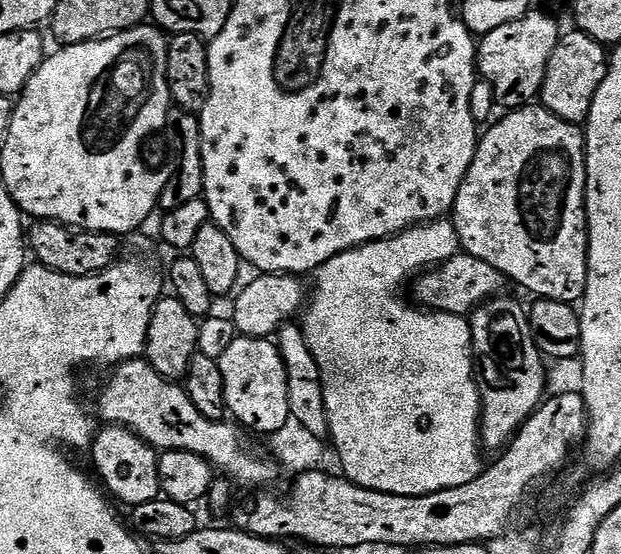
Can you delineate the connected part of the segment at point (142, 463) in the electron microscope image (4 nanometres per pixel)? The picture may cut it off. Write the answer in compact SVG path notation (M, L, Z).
M109 424L101 429L96 431L91 447L93 466L101 477L100 485L106 491L109 489L108 493L114 499L117 497L126 508L158 501L162 497L161 481L157 471L158 451L143 441L138 434L123 426Z

